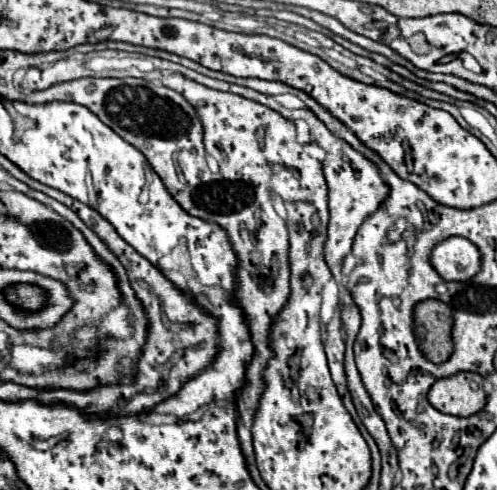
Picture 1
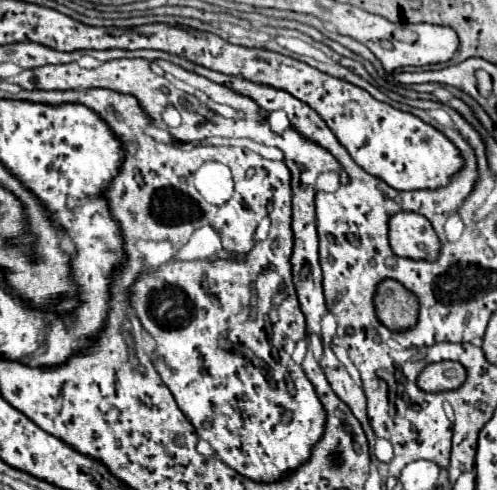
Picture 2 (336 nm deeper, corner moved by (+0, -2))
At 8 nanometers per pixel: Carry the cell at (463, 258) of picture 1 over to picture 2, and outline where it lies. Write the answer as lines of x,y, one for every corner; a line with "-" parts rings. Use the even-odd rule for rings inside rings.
399,211
389,217
389,245
399,257
433,261
439,255
439,239
419,213

